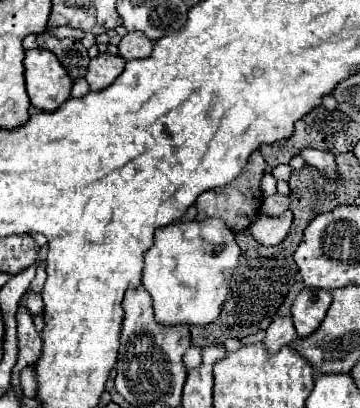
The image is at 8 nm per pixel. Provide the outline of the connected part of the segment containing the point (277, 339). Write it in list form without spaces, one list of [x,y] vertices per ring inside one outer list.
[[[282,318],[282,320],[274,320],[274,324],[270,324],[262,344],[270,354],[274,354],[282,346],[290,344],[294,338],[296,338],[296,332],[292,332],[292,318]]]

